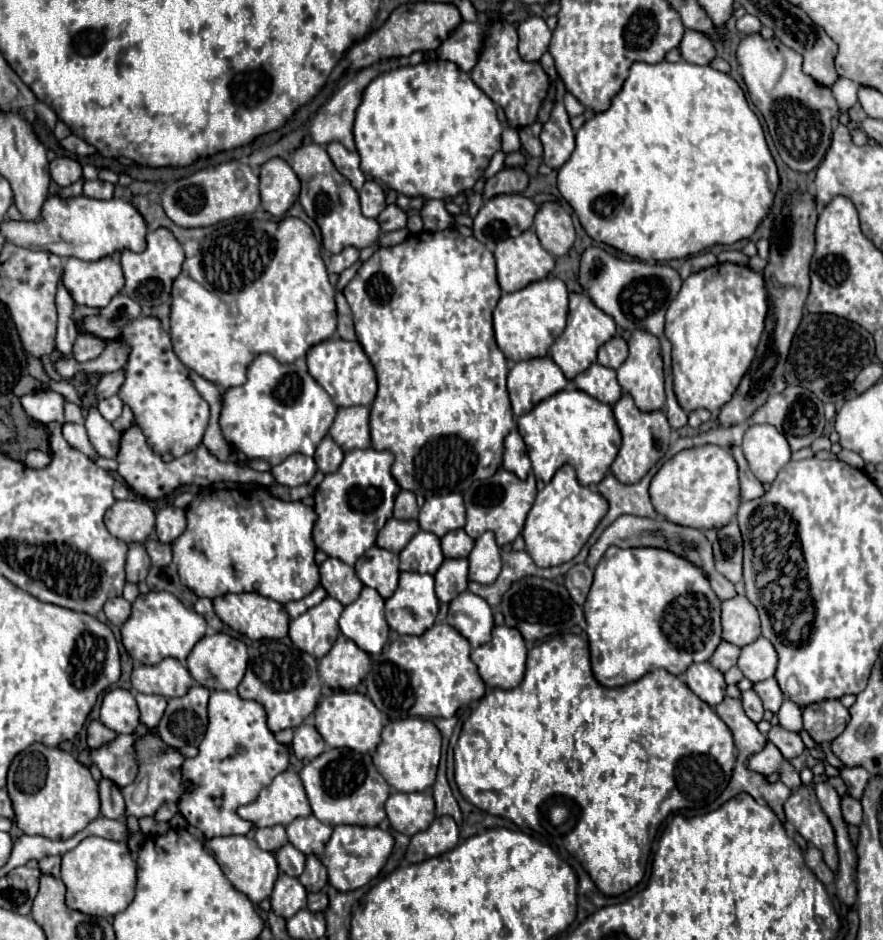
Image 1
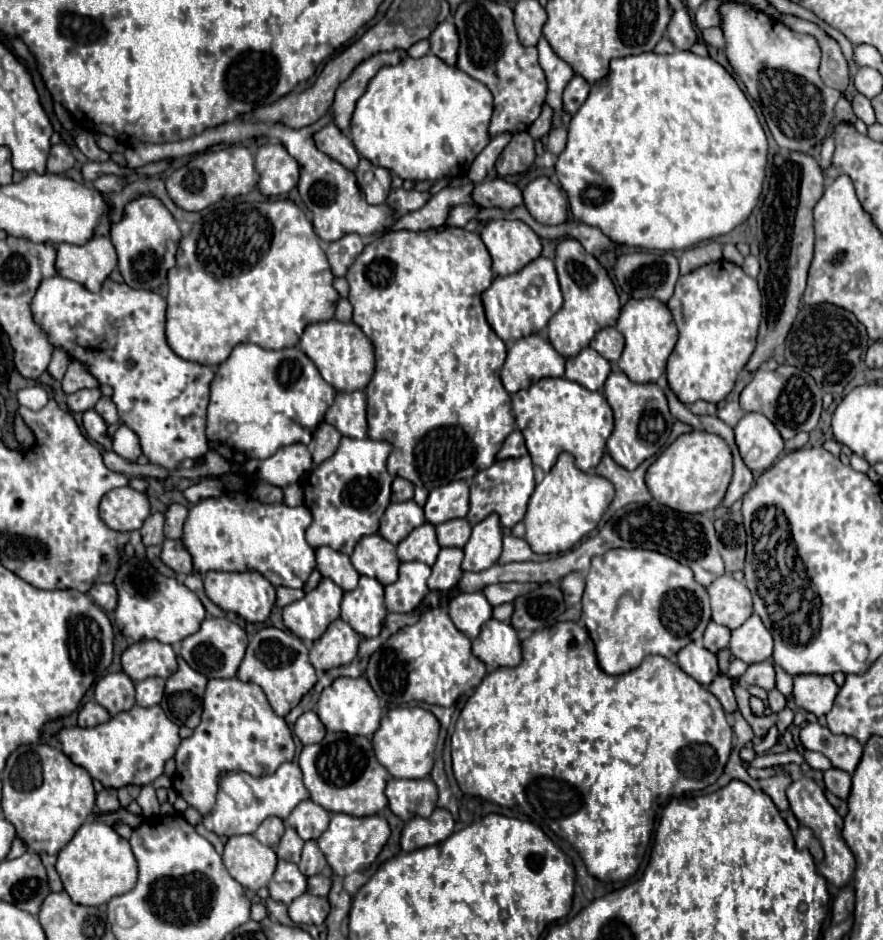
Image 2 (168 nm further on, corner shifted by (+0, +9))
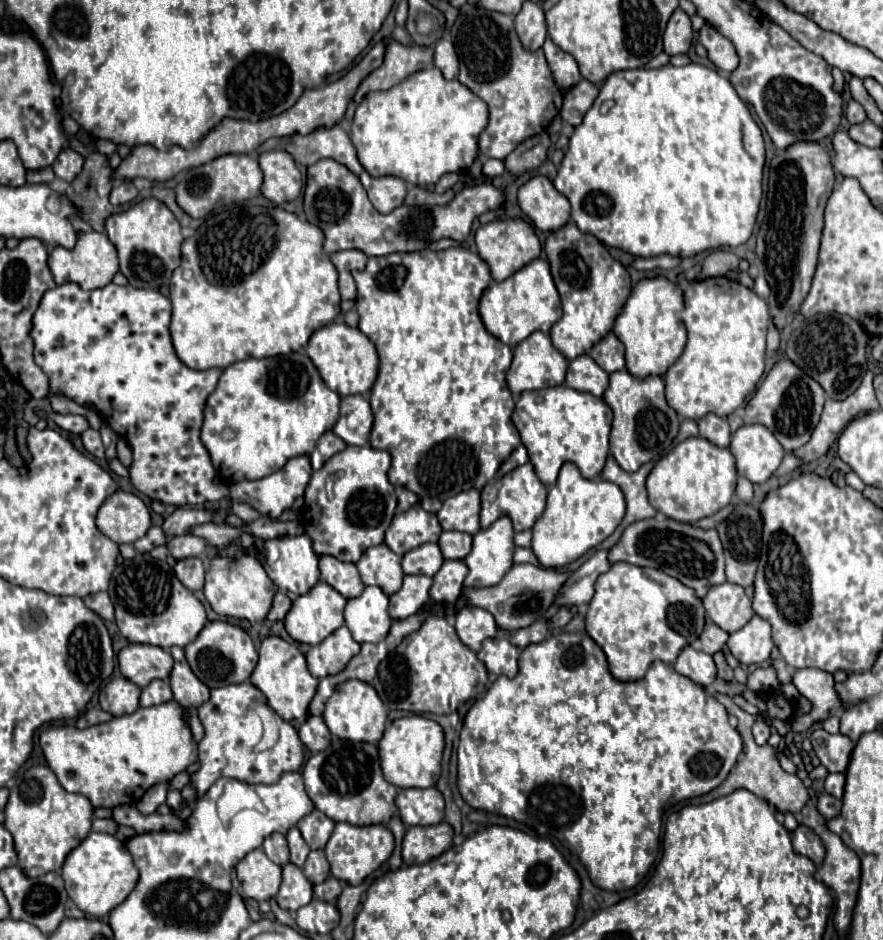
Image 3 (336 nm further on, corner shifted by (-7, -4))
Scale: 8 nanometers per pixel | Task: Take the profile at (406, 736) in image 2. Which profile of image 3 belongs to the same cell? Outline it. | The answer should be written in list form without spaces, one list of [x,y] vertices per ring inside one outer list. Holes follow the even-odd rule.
[[[403,716],[391,722],[379,742],[379,758],[385,780],[399,788],[429,788],[441,776],[443,730],[435,720],[425,716]]]

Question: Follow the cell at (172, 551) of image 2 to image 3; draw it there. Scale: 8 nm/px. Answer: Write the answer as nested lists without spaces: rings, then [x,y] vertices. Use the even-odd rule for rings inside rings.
[[[185,558],[175,564],[175,574],[189,590],[201,590],[205,580],[205,566],[201,558]]]

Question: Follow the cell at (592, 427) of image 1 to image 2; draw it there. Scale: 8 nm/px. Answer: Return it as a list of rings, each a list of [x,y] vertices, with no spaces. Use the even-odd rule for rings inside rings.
[[[560,377],[540,379],[538,383],[514,393],[512,397],[516,425],[524,435],[532,463],[542,467],[544,473],[552,469],[562,451],[574,455],[576,467],[580,471],[590,471],[600,463],[606,451],[606,441],[614,427],[612,409],[608,407],[608,401],[602,397],[602,393],[588,391],[574,381]]]

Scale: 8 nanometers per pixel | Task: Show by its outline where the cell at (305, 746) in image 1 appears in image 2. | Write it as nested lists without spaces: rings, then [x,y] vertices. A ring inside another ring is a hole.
[[[306,711],[294,723],[294,733],[302,745],[312,745],[312,743],[320,743],[320,739],[324,739],[326,729],[314,711]]]

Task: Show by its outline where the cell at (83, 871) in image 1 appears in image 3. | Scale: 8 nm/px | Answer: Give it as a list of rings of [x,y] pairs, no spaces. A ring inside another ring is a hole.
[[[89,832],[87,838],[79,846],[75,846],[63,864],[63,880],[65,890],[69,898],[87,914],[93,918],[107,916],[115,906],[119,906],[129,892],[135,888],[139,872],[131,860],[131,854],[127,852],[125,844],[111,834],[101,832]]]

